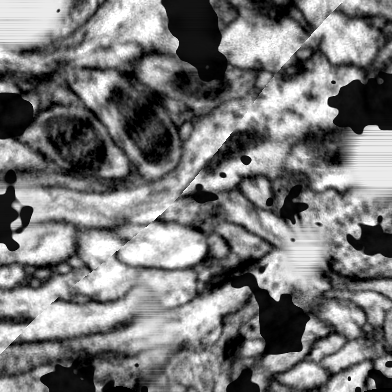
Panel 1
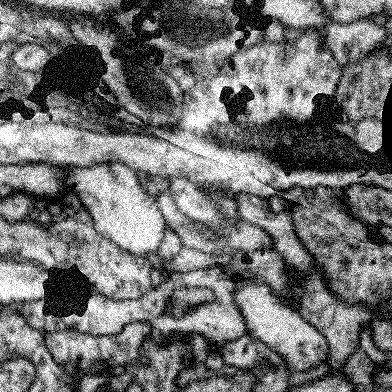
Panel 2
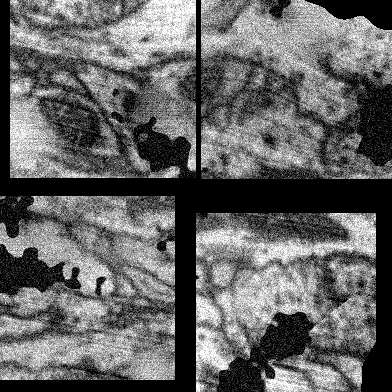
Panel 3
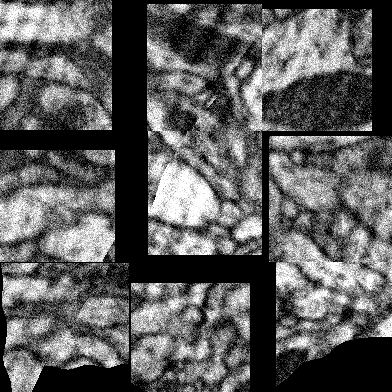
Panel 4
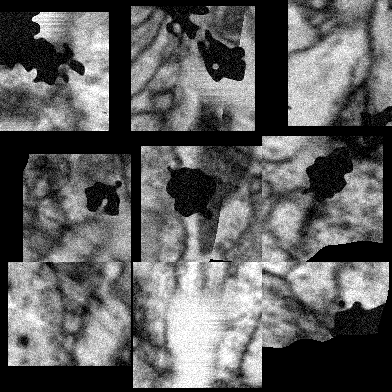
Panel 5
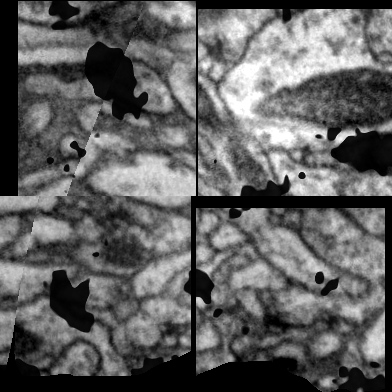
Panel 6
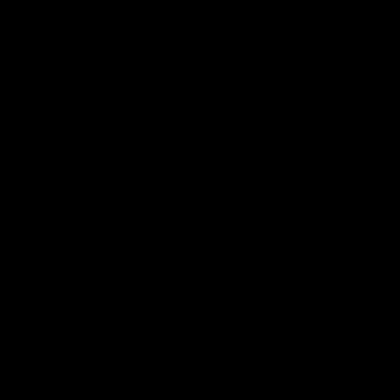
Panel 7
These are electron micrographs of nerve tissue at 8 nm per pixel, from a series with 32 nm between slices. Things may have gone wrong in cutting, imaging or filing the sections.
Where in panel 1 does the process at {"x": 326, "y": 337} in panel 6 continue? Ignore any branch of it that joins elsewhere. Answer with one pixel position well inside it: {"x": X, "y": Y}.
{"x": 330, "y": 345}

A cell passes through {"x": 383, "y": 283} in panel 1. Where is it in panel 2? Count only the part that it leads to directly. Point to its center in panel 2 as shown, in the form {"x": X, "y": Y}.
{"x": 389, "y": 338}

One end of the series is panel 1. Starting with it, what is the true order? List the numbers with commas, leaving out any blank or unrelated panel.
1, 3, 5, 2, 4, 6

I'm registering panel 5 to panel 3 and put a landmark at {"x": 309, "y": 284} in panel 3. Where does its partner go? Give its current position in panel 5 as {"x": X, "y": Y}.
{"x": 160, "y": 203}

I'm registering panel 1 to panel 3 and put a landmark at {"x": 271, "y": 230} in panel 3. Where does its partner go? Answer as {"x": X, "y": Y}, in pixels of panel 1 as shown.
{"x": 327, "y": 156}

